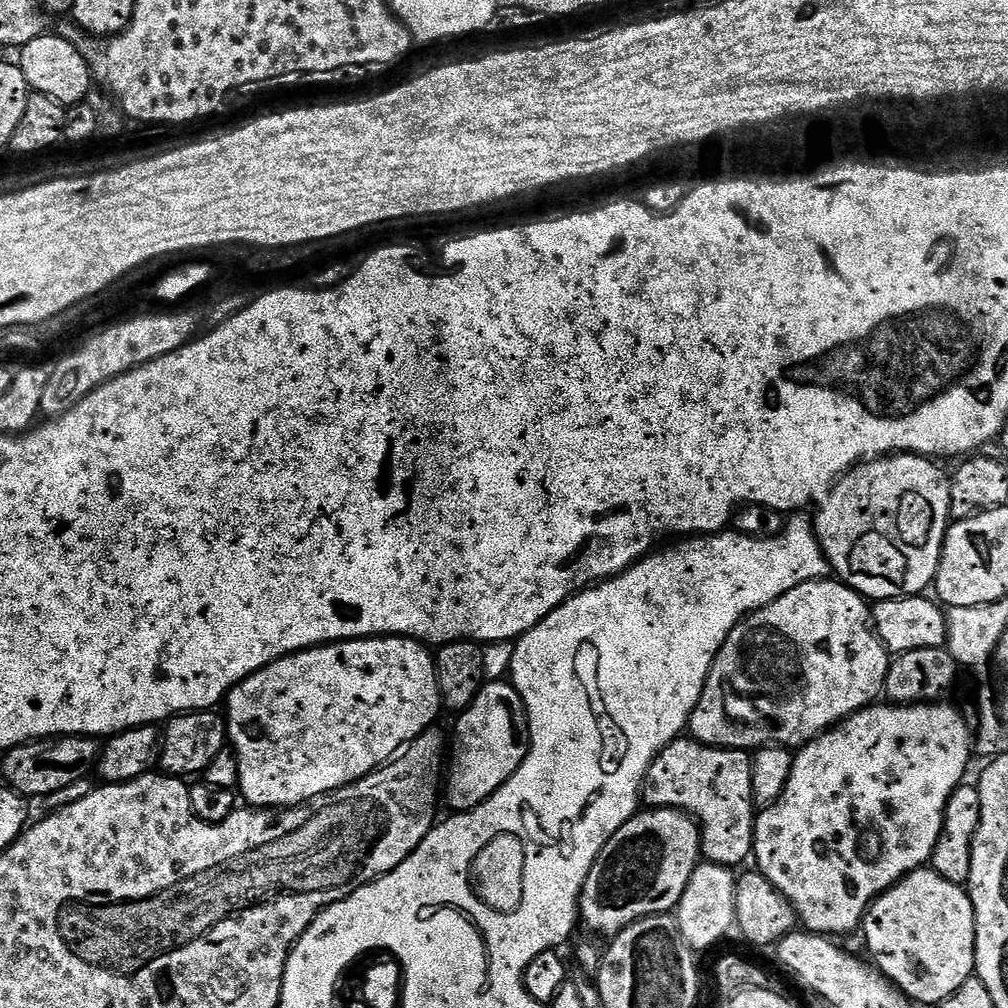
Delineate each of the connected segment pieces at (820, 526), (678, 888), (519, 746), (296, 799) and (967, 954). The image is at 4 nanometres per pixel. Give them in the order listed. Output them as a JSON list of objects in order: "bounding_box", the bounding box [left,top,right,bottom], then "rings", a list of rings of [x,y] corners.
[{"bounding_box":[814,452,952,601],"rings":[[[911,452],[861,462],[844,473],[819,501],[820,513],[814,516],[814,527],[831,571],[869,601],[900,600],[904,596],[919,596],[933,587],[942,558],[944,539],[952,520],[952,481],[949,473],[944,473],[936,464],[939,463],[935,459]]]},{"bounding_box":[580,808,701,938],"rings":[[[654,808],[651,810],[637,811],[631,816],[606,842],[602,854],[594,862],[590,874],[586,878],[586,886],[580,895],[580,920],[597,937],[611,938],[617,936],[623,928],[629,928],[635,920],[647,916],[668,914],[680,903],[682,894],[690,882],[690,874],[694,874],[696,865],[701,863],[700,851],[700,825],[678,808]]]},{"bounding_box":[446,680,528,813],"rings":[[[494,680],[485,683],[469,708],[459,713],[456,720],[456,737],[450,740],[450,759],[446,764],[446,792],[453,813],[469,812],[491,798],[514,775],[528,753],[528,716],[516,687],[511,682]]]},{"bounding_box":[226,636,442,808],"rings":[[[370,636],[367,640],[342,640],[284,656],[272,664],[267,664],[252,676],[248,676],[240,684],[235,684],[226,697],[227,704],[226,736],[238,762],[240,775],[238,792],[243,803],[252,808],[295,808],[297,804],[306,804],[315,796],[324,796],[327,792],[333,792],[356,780],[364,779],[377,768],[383,768],[411,740],[418,738],[427,728],[433,727],[437,723],[436,715],[442,712],[440,683],[436,677],[433,653],[419,640],[412,640],[409,636]]]},{"bounding_box":[862,866,976,1006],"rings":[[[931,866],[917,868],[916,871],[910,875],[903,876],[893,888],[887,888],[885,892],[876,897],[876,899],[868,905],[868,911],[864,914],[862,933],[863,932],[864,940],[868,943],[869,950],[872,951],[873,957],[871,956],[871,959],[874,961],[875,967],[883,972],[909,1000],[915,1002],[917,1005],[932,1004],[932,1006],[939,1006],[946,998],[950,998],[950,994],[954,994],[958,990],[958,986],[962,986],[962,982],[966,982],[975,973],[976,919],[974,918],[972,900],[968,897],[967,887],[955,884],[954,882],[946,882],[946,878],[942,878],[942,874],[938,874]]]}]

